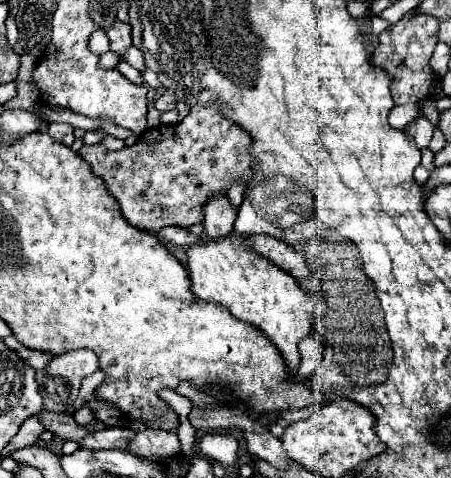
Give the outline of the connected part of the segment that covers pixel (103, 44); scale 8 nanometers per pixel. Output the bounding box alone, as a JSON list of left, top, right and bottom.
[89,30,109,56]

